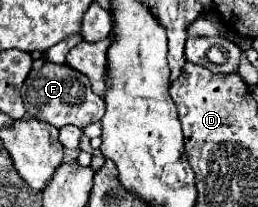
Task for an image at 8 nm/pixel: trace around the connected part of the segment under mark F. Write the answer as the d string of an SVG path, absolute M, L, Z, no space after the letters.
M45 62L39 72L29 72L25 84L21 86L21 96L23 96L29 116L45 120L45 122L53 124L55 128L63 128L67 124L85 128L87 124L101 120L101 116L105 112L105 102L103 102L103 98L99 98L91 92L91 84L89 84L87 76L79 74L77 70L69 68L67 64L59 66L59 64Z

